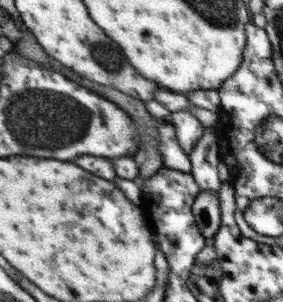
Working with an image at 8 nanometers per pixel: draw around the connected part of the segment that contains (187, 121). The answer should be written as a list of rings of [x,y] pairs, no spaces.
[[[193,109],[171,112],[169,121],[176,127],[177,141],[186,154],[194,151],[201,137],[205,135],[205,125]]]

